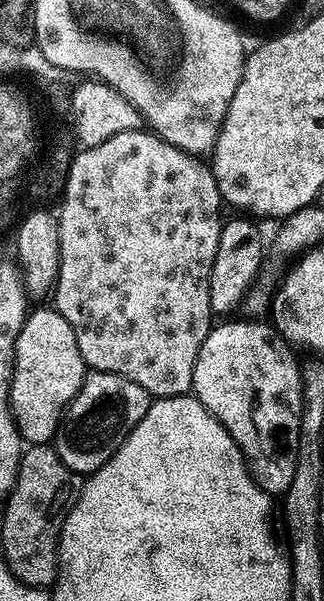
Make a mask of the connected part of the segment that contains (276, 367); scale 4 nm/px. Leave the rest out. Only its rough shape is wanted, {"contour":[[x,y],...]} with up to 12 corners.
{"contour":[[213,325],[191,393],[283,496],[304,411],[297,351]]}

